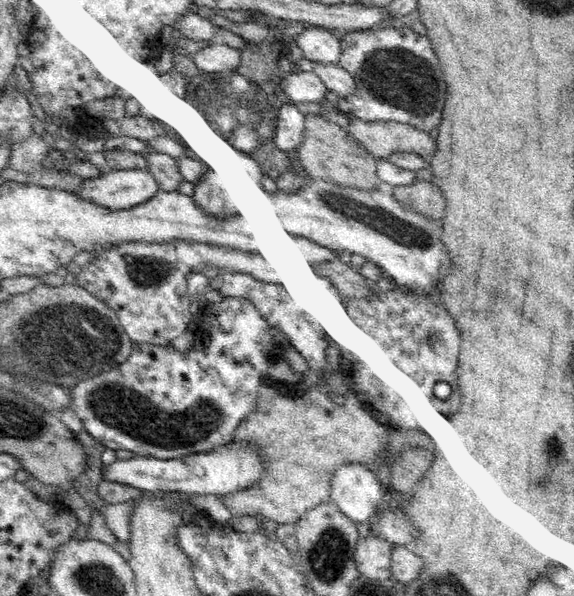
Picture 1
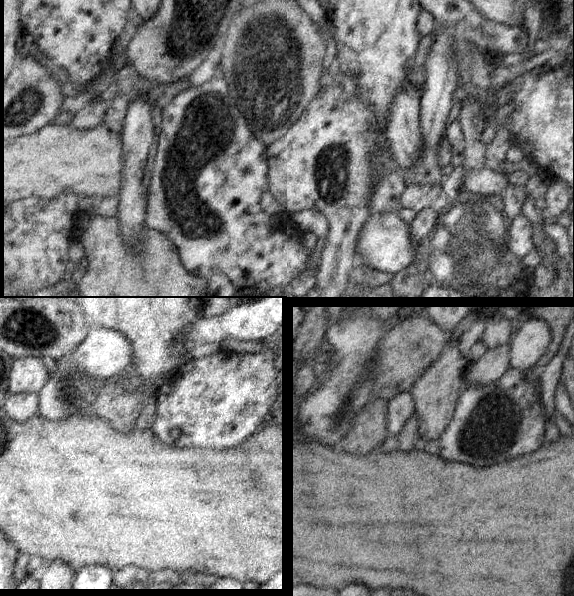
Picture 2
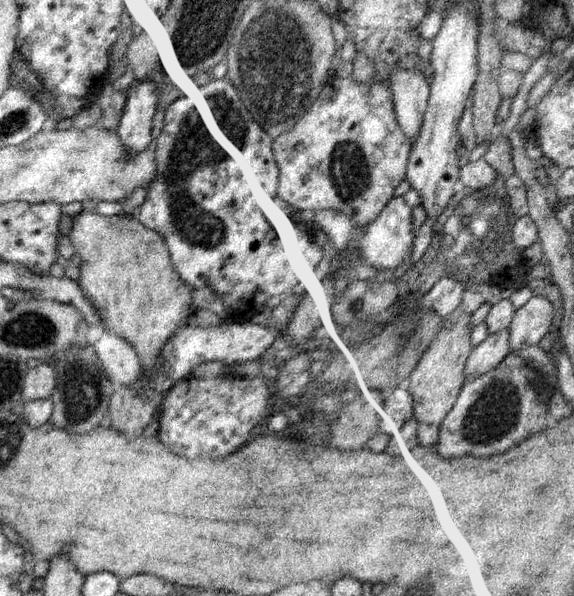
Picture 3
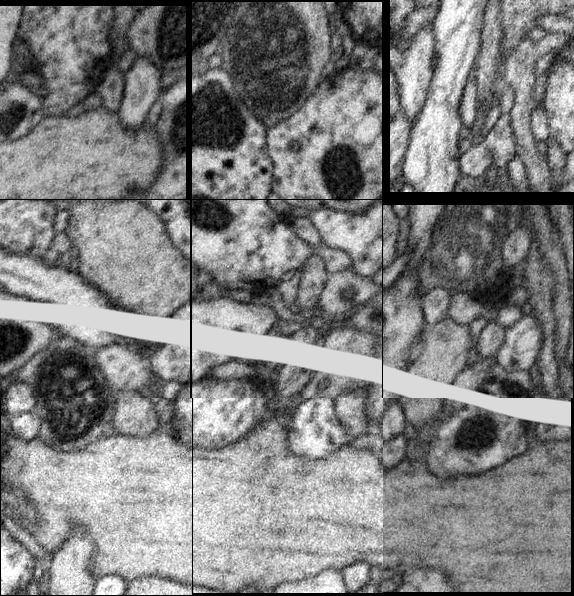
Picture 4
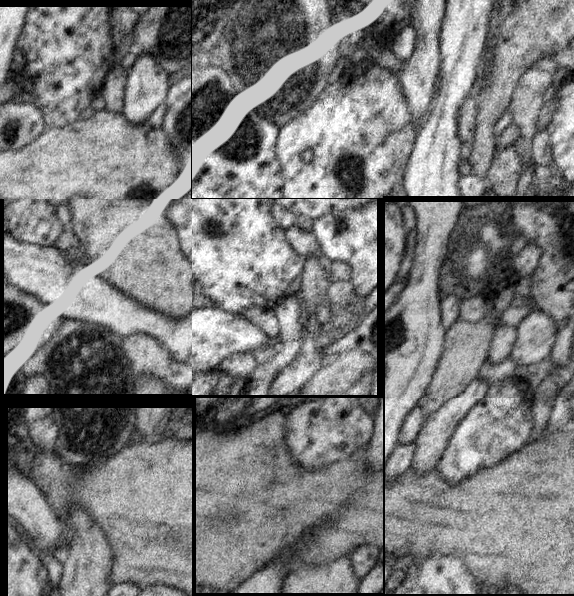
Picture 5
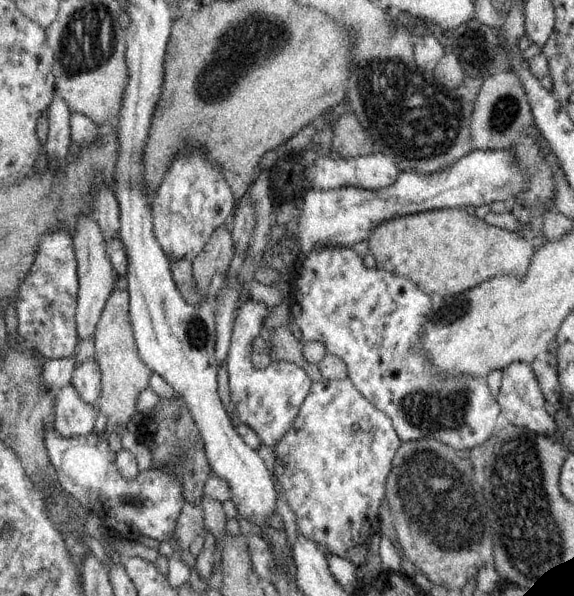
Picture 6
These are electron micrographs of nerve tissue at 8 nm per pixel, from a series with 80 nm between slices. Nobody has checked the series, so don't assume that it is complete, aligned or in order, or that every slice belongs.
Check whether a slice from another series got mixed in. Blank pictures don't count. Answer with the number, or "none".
none

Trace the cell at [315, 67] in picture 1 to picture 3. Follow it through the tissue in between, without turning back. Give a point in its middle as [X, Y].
[494, 350]

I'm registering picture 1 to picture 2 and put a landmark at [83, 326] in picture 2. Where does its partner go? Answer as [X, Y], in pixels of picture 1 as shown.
[324, 506]

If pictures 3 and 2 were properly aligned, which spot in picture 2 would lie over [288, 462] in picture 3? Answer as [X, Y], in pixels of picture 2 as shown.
[300, 461]

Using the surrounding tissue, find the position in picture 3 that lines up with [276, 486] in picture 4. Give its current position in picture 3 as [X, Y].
[269, 491]

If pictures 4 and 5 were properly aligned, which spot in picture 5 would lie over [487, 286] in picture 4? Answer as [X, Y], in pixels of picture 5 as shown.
[501, 290]

